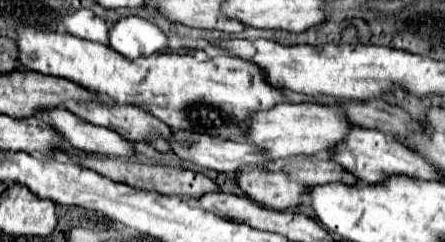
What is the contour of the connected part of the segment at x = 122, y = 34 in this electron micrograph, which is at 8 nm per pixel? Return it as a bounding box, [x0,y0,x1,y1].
[109,16,169,58]

